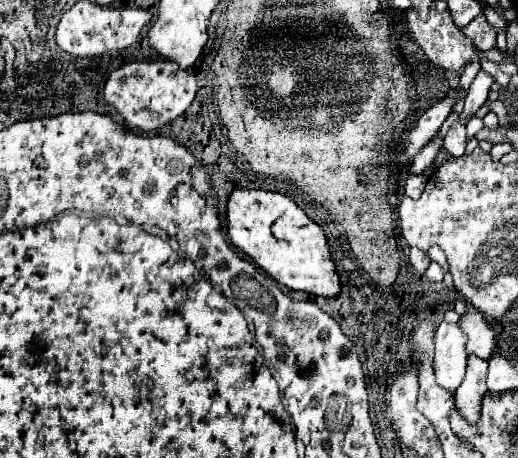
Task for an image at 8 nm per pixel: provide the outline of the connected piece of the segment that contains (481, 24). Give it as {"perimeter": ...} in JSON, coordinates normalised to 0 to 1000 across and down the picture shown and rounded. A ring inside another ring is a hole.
{"perimeter":[[[919,35],[903,57],[892,61],[892,70],[907,79],[915,87],[915,100],[931,114],[958,105],[958,66],[942,52],[938,35]]]}

